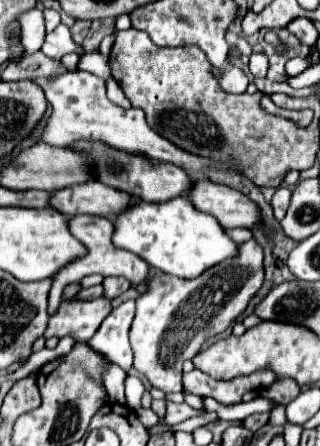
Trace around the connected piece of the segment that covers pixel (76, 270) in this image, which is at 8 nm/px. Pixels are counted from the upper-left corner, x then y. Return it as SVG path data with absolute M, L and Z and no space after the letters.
M79 215L79 217L73 217L69 219L69 229L71 233L83 243L87 245L87 257L81 257L79 261L73 261L67 269L63 269L63 273L57 273L53 277L53 287L51 287L51 293L49 293L49 315L55 315L63 297L61 297L61 291L67 283L75 283L79 279L83 279L85 275L103 275L103 277L125 277L131 285L141 285L141 283L147 283L149 279L149 263L143 261L141 257L133 255L131 251L127 249L119 249L111 243L111 237L113 237L113 231L115 231L115 225L113 221L109 219L103 219L103 217L95 217L95 215Z

